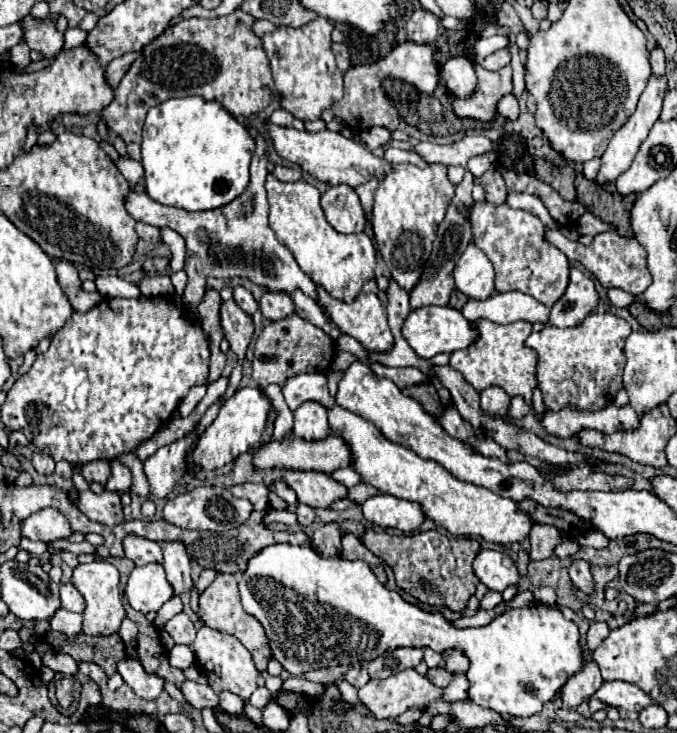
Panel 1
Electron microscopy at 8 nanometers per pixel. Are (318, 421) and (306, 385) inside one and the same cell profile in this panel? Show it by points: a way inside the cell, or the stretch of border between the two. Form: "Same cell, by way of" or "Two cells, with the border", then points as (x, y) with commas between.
Two cells, with the border (293, 411), (296, 411), (304, 402), (309, 401), (322, 404), (324, 408), (327, 408), (327, 410)

